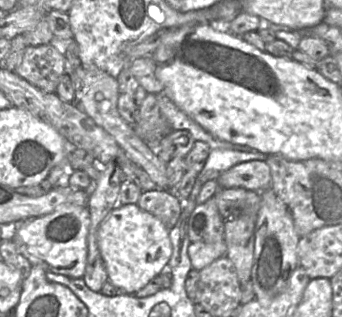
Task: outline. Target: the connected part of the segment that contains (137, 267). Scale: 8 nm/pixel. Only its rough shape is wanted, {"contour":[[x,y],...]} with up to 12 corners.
{"contour":[[117,204],[97,243],[108,280],[134,295],[165,269],[169,230]]}

